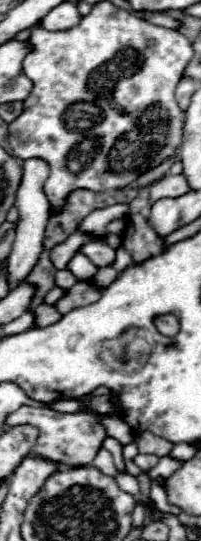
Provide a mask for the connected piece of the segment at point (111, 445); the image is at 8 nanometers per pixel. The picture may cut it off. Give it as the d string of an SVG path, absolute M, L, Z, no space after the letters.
M106 436L106 440L102 442L102 446L114 456L114 464L118 470L124 470L124 462L122 462L122 444L118 440L114 440L112 436Z

